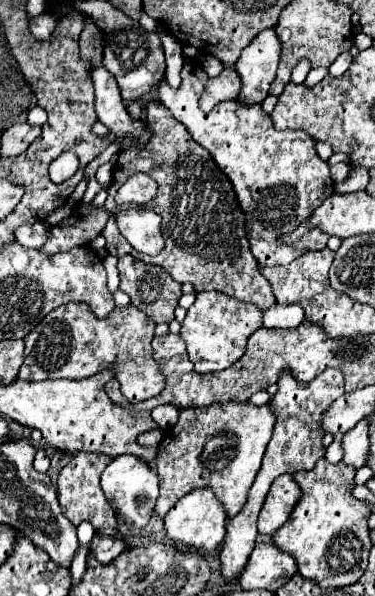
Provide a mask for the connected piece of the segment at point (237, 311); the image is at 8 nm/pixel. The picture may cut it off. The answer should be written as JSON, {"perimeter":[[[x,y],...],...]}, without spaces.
{"perimeter":[[[219,291],[197,293],[195,303],[187,309],[187,315],[181,323],[181,337],[187,343],[189,359],[195,365],[197,373],[223,371],[231,367],[237,359],[243,357],[247,349],[247,339],[263,327],[263,311],[253,303],[243,303],[235,297],[229,297]]]}

